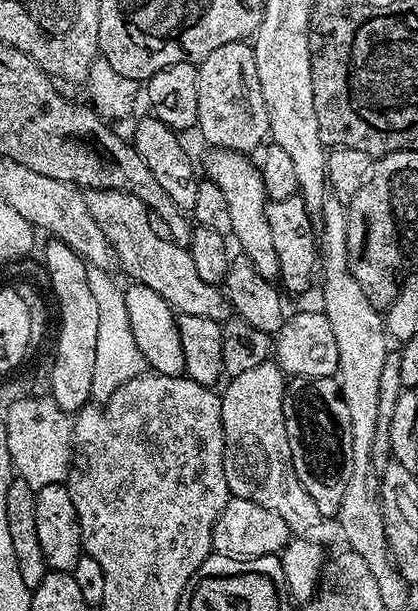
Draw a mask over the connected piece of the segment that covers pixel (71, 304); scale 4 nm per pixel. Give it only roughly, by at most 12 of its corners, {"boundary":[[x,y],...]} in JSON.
{"boundary":[[64,241],[43,249],[63,302],[55,394],[86,406],[101,356],[89,265]]}

